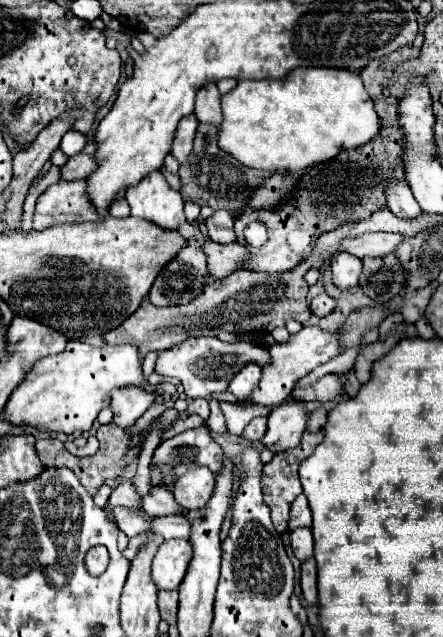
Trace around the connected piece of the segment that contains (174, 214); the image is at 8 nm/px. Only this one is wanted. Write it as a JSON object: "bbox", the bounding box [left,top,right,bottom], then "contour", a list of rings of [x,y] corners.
{"bbox":[126,172,186,230],"contour":[[[150,172],[144,180],[126,190],[130,214],[146,218],[164,230],[178,230],[186,222],[182,194],[174,192],[162,172]]]}

